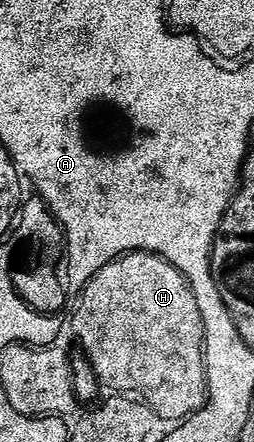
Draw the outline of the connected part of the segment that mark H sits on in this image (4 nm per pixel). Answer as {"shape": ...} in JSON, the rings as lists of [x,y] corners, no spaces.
{"shape":[[[147,251],[122,255],[95,273],[72,311],[73,335],[81,342],[80,350],[92,365],[102,388],[110,387],[113,393],[136,393],[161,421],[184,421],[205,407],[209,398],[205,380],[205,326],[189,282],[168,261]]]}

